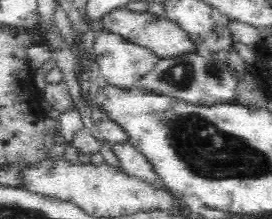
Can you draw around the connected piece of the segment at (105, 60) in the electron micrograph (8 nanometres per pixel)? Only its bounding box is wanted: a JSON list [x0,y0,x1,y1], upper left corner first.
[92,29,158,90]

